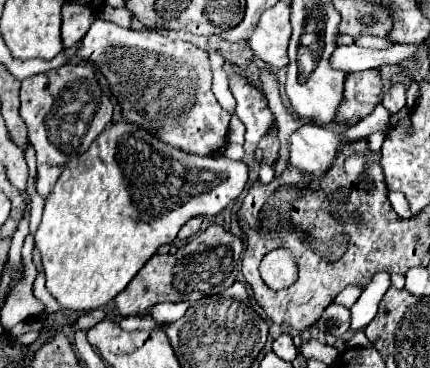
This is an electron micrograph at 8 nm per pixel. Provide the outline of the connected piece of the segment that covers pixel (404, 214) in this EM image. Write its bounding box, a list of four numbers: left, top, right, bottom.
[388,191,412,219]

